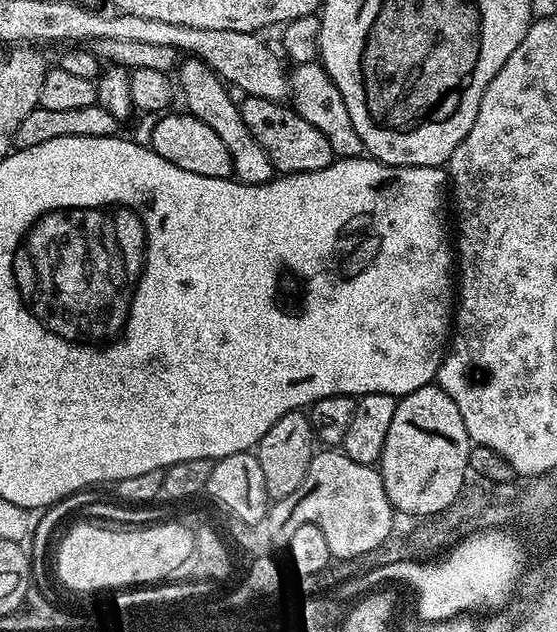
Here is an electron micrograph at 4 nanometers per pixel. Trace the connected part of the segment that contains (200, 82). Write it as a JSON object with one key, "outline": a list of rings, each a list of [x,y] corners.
{"outline":[[[190,56],[180,62],[179,68],[175,73],[176,80],[179,82],[179,93],[185,96],[184,108],[194,117],[198,117],[219,139],[223,139],[227,151],[231,155],[233,164],[233,177],[245,185],[262,185],[273,180],[275,170],[267,151],[259,147],[255,135],[247,131],[247,123],[243,123],[240,104],[231,101],[228,95],[226,82],[217,76],[215,70],[210,65],[203,63],[198,57]]]}

